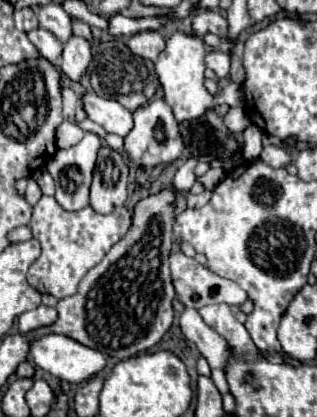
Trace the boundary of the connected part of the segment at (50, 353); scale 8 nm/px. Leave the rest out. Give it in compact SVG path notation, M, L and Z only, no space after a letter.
M56 333L32 339L30 359L40 369L68 383L82 383L100 373L106 365L106 359L100 351Z

